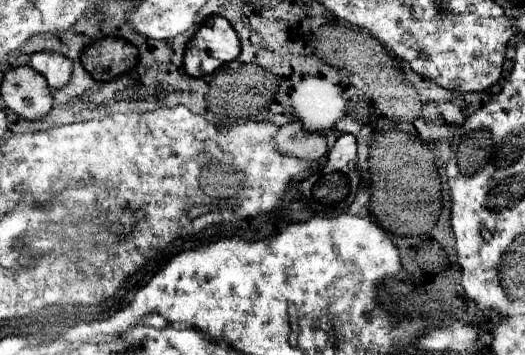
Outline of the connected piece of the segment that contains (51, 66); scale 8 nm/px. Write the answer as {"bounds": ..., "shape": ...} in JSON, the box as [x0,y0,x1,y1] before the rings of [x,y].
{"bounds":[30,53,72,89],"shape":[[[34,53],[30,59],[30,67],[36,69],[40,75],[46,77],[52,89],[60,89],[70,81],[72,75],[72,61],[58,53]]]}

